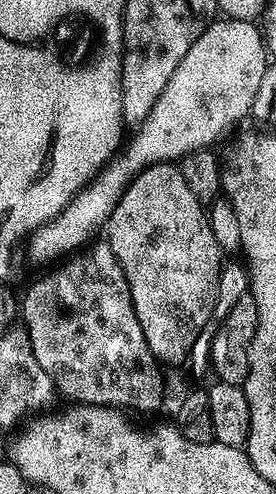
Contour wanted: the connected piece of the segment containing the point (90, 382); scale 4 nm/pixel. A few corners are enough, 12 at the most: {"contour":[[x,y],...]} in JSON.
{"contour":[[110,244],[22,294],[38,364],[73,403],[156,411],[150,352]]}

